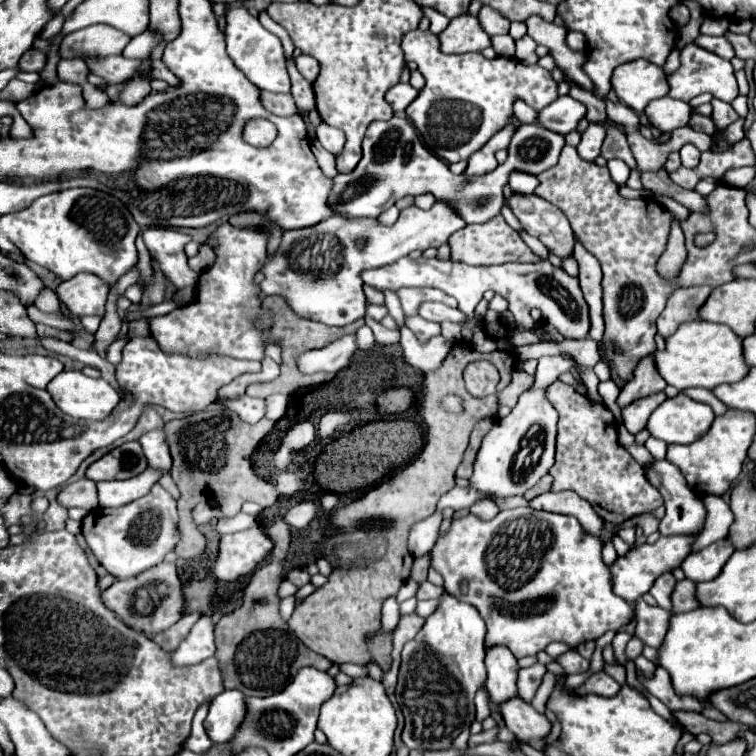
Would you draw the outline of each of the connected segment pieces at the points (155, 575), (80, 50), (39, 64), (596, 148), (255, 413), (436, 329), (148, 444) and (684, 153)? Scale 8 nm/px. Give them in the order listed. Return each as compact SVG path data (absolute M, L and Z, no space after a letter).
M161 561L159 565L143 571L141 575L115 581L109 589L103 591L103 601L111 611L117 613L117 617L121 617L125 625L147 635L169 629L185 613L185 595L177 575L177 565L167 561Z
M91 25L79 29L71 35L65 35L59 45L59 55L69 57L109 57L121 55L125 45L131 41L129 35L107 25Z
M27 49L25 57L21 57L21 61L19 61L23 71L41 71L45 67L45 63L47 63L47 55L37 49Z
M591 123L589 129L581 135L581 143L577 145L579 157L581 157L583 161L595 161L595 159L601 155L603 139L605 139L605 129L603 129L603 125Z
M241 395L237 399L219 399L219 403L225 409L231 409L237 415L241 415L241 419L247 423L257 423L259 419L265 417L265 401L263 399L253 399L249 395Z
M413 315L413 317L405 317L405 325L415 333L415 337L419 339L419 341L429 341L431 337L435 337L435 335L439 335L441 333L441 327L439 327L439 323L433 323L433 321L427 321L427 319L423 319L423 317L419 317L419 315Z
M153 429L147 431L141 439L139 439L143 453L149 461L151 467L161 467L165 471L171 469L171 455L169 455L169 445L165 441L165 431L161 429Z
M683 145L681 147L681 165L695 169L697 161L701 161L701 151L695 145Z

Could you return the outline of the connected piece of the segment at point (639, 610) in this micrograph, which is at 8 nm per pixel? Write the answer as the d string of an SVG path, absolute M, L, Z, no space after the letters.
M639 599L635 603L635 621L637 621L635 635L641 637L645 645L659 649L669 629L669 617L671 617L669 611L661 607L651 607L643 599Z

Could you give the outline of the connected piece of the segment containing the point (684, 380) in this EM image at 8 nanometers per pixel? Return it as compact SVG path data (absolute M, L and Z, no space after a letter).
M691 321L683 323L669 339L665 351L655 351L655 363L661 377L677 387L679 391L687 387L703 387L715 389L723 383L737 383L745 373L749 373L749 365L745 365L741 337L737 337L729 327L707 321Z

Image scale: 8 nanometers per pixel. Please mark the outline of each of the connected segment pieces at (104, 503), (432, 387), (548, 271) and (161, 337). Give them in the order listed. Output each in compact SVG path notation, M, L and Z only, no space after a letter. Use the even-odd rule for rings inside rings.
M145 469L137 477L125 481L103 481L97 483L99 489L99 507L121 507L139 497L143 497L153 483L161 477L161 469Z
M453 343L441 367L425 375L425 389L421 399L421 413L427 423L425 449L419 453L415 461L405 465L405 469L385 479L379 487L369 491L365 497L333 513L333 525L341 527L343 533L335 537L327 537L321 543L325 559L329 559L333 565L333 573L323 587L319 587L313 595L305 597L295 607L289 619L289 627L311 651L327 657L335 665L343 665L343 663L367 665L375 661L383 671L389 671L391 667L393 633L381 633L381 603L389 595L395 595L397 589L403 585L403 581L409 577L411 563L413 563L413 557L407 551L409 529L417 521L433 515L439 497L449 489L453 489L453 477L469 445L469 435L473 431L473 425L481 419L497 417L497 411L499 411L497 395L475 399L465 391L463 369L467 367L467 363L475 359L493 361L493 365L501 373L501 381L497 385L499 391L509 385L511 373L517 367L515 355L511 357L511 353L501 349L493 353L477 353L471 345ZM445 395L461 397L463 411L447 413L441 407L441 399ZM377 519L381 519L381 525L373 525L369 535L357 529L361 521L377 521Z
M401 257L395 263L380 268L365 270L361 275L365 283L373 285L379 291L385 289L401 289L401 287L437 287L459 301L461 313L465 313L467 321L473 321L473 311L477 303L483 299L487 289L503 295L509 301L509 309L513 317L529 317L533 307L541 309L543 321L557 327L559 333L567 339L585 339L589 333L589 307L583 299L579 281L567 275L563 269L551 265L549 261L539 263L503 263L489 267L473 267L461 261L439 261L439 259L411 259Z
M223 223L213 233L219 247L215 249L215 263L205 269L197 283L197 299L163 317L149 317L151 337L163 353L177 353L187 357L225 355L233 359L261 361L273 325L273 313L263 307L263 295L255 283L255 273L267 261L267 233L253 229L237 229Z

